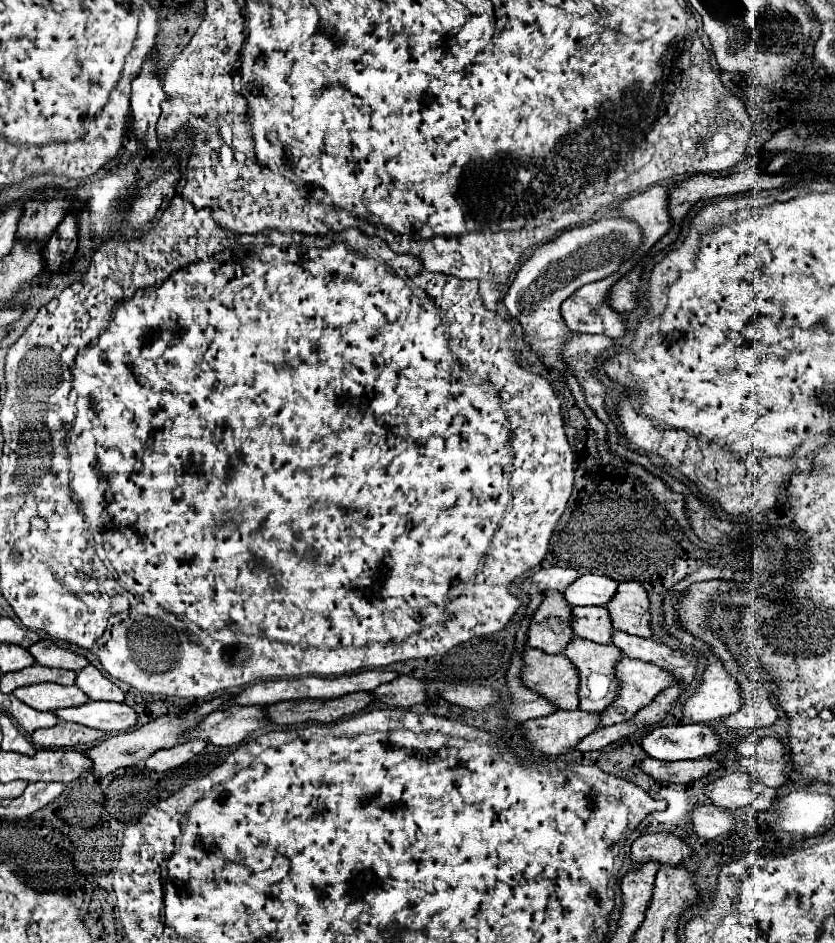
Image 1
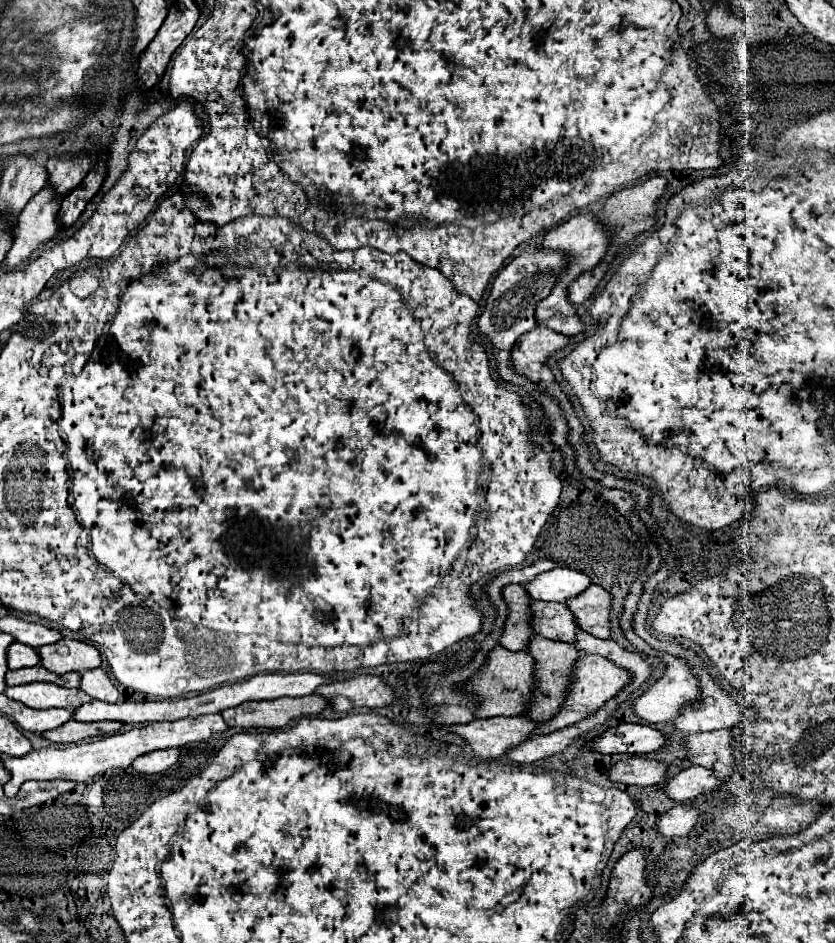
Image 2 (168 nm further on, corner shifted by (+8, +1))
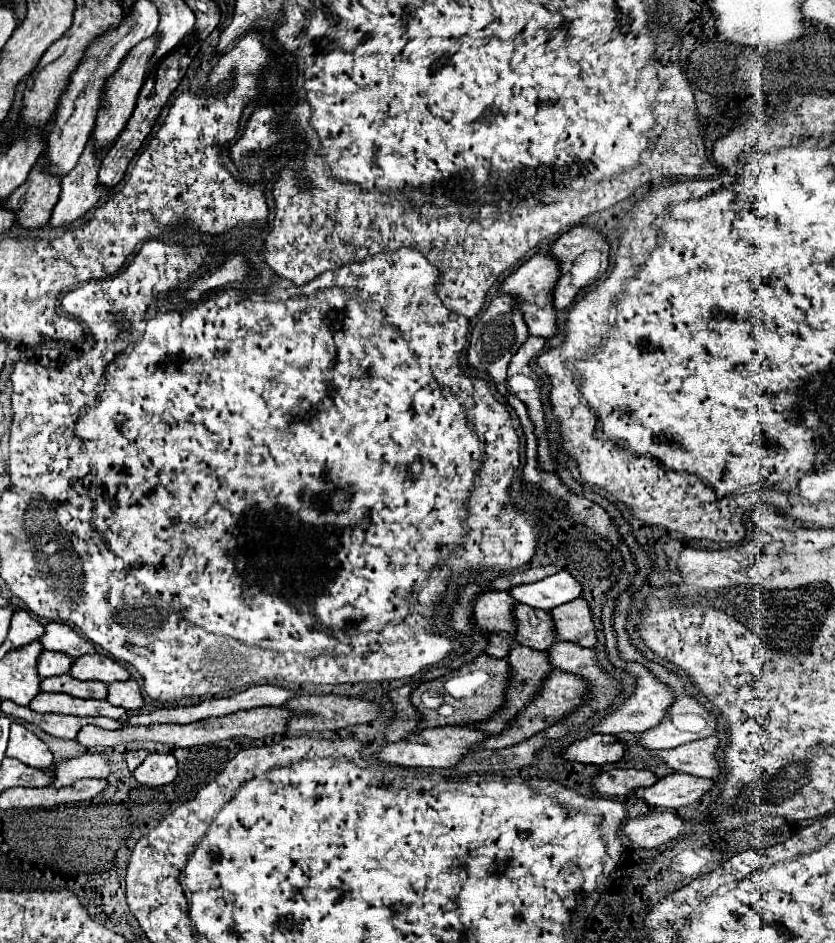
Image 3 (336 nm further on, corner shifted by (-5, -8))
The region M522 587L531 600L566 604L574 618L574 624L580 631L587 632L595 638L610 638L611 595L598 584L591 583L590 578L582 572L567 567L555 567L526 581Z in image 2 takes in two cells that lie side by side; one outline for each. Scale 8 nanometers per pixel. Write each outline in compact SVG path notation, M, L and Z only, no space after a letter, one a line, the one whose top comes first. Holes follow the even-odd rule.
M555 567L522 584L531 600L564 603L570 596L588 588L590 578L567 567Z
M590 583L588 588L570 596L564 604L570 610L577 629L595 638L610 638L611 595L598 584Z

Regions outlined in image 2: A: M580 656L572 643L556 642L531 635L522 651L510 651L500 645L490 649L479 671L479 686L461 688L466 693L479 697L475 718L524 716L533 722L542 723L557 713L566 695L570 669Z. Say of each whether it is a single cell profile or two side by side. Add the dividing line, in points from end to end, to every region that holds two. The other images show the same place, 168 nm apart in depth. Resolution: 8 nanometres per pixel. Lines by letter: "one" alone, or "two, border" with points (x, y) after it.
A: two, border (521, 651), (533, 661), (533, 670), (526, 709), (520, 715)

